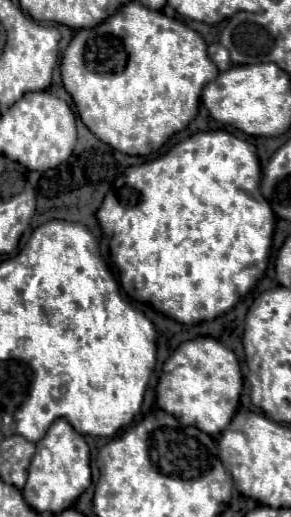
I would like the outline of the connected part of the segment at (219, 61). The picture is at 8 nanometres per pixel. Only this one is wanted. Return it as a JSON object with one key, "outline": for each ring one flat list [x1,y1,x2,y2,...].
{"outline":[[210,44,208,46,208,54,210,54,210,58,214,60,214,64,218,66,220,72,224,72,224,70,230,68,230,56,228,56,226,48,222,48,220,44]]}

